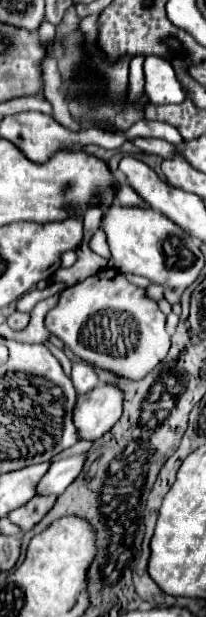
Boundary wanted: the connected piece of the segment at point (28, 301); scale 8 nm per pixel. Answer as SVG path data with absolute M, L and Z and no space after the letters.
M51 283L51 285L47 285L47 289L43 289L43 291L39 291L39 289L27 291L27 293L17 301L17 311L31 312L33 307L35 307L41 299L47 299L47 297L55 295L55 293L61 291L63 287L65 287L65 283Z

